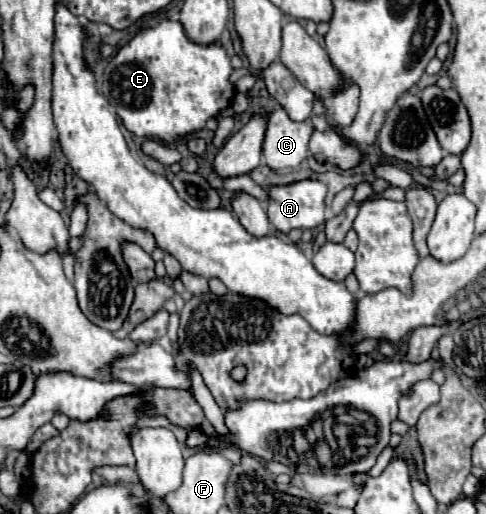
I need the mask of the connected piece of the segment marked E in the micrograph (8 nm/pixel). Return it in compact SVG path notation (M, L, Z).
M163 19L159 25L137 33L127 45L123 45L117 51L117 55L109 61L103 73L103 83L109 103L115 107L123 125L131 133L171 143L175 139L185 141L189 135L201 131L207 119L215 117L221 109L233 103L235 95L233 95L233 85L229 83L231 71L233 71L231 61L221 45L207 45L207 47L197 45L187 39L183 25L179 21Z

